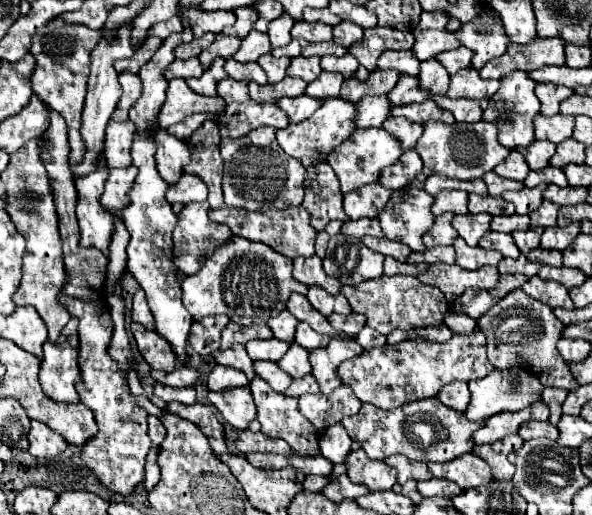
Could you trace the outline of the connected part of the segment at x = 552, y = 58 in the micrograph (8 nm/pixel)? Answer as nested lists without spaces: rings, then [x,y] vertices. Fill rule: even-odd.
[[[535,38],[529,44],[507,44],[507,52],[481,68],[481,78],[503,78],[513,70],[539,70],[543,66],[565,64],[565,42],[563,38]]]

